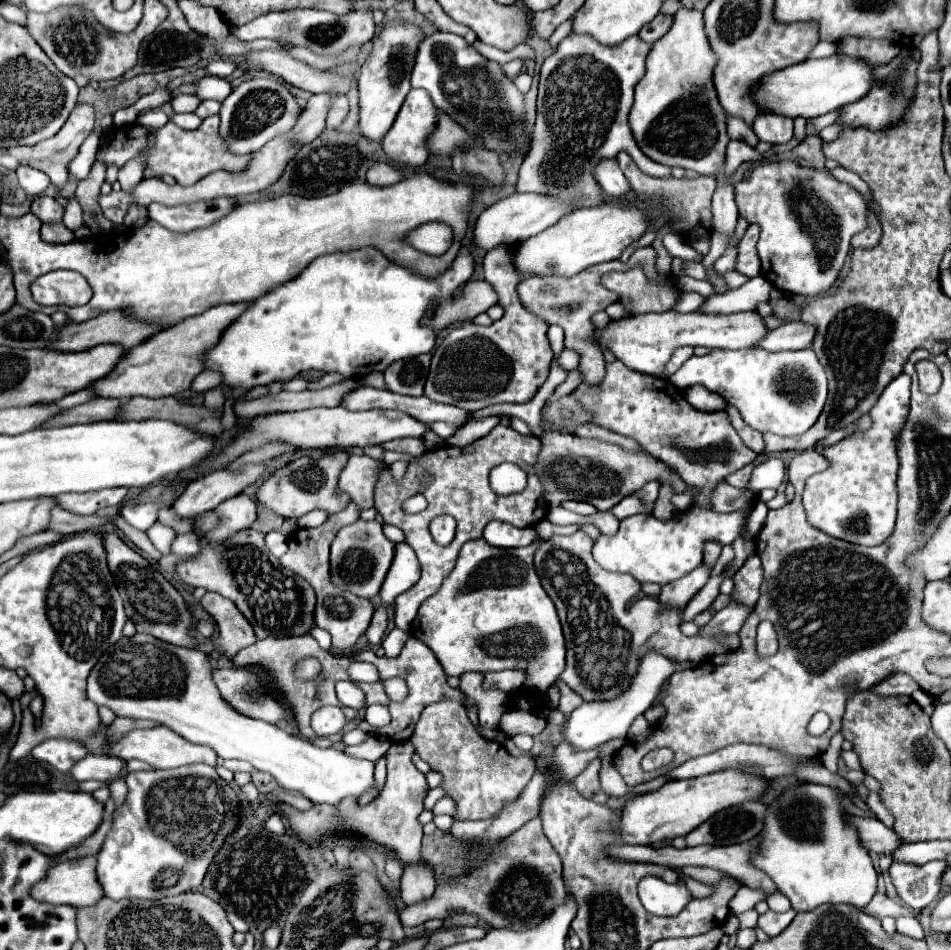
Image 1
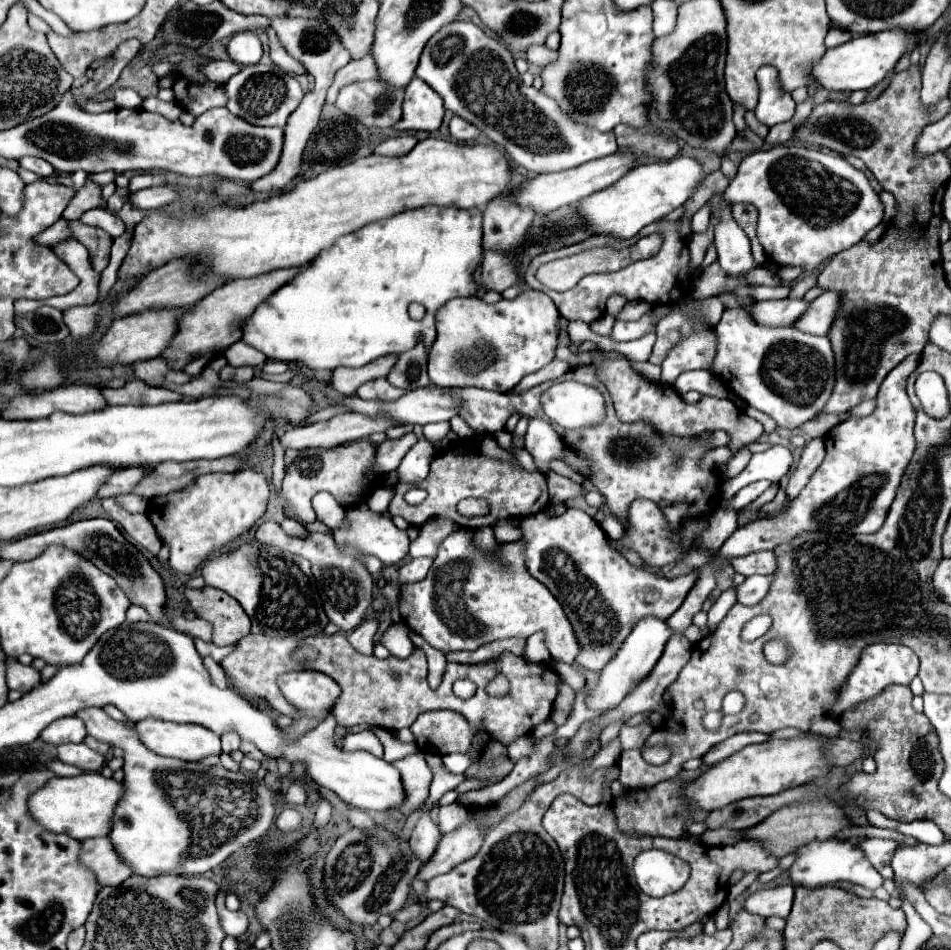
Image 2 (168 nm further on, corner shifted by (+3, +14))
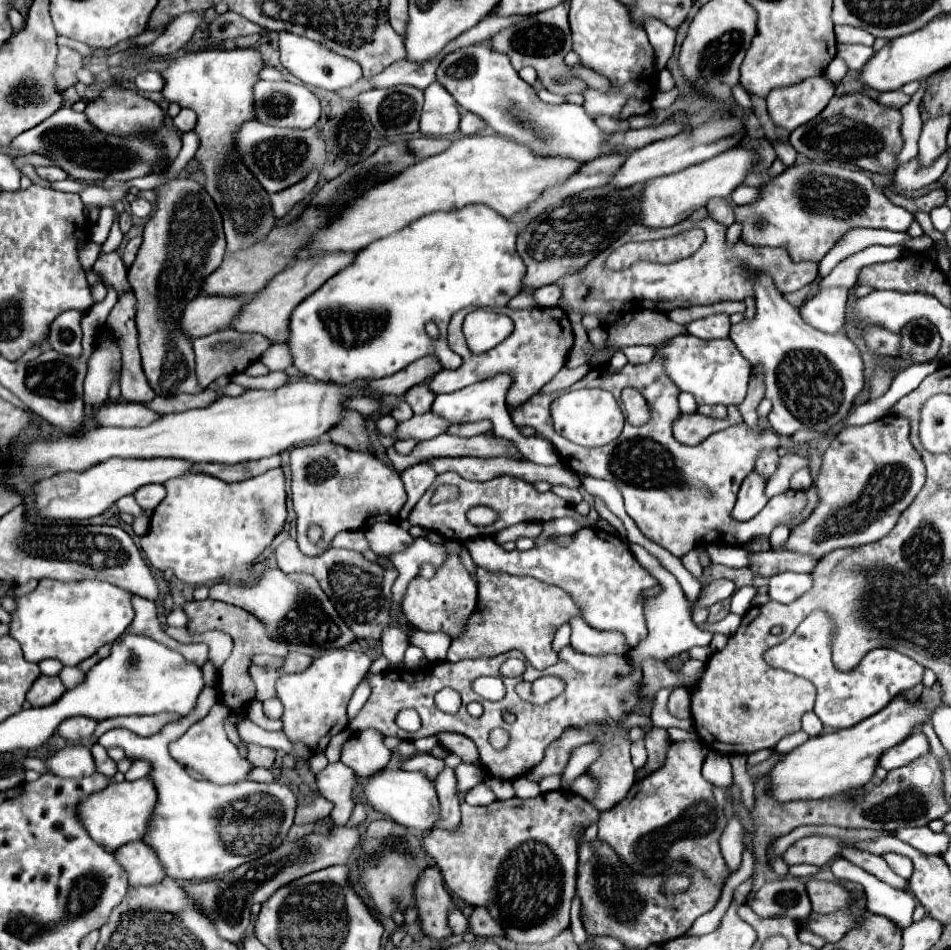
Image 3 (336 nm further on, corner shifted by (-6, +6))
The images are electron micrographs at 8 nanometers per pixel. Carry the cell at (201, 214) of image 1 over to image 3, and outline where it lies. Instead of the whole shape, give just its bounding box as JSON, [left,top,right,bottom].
[131,198,153,218]

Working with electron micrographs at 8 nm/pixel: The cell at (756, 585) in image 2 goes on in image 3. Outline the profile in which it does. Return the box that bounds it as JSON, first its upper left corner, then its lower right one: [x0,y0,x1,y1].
[767,572,811,604]

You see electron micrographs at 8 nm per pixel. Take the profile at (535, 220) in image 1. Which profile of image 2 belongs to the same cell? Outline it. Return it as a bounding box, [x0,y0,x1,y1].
[514,148,638,212]

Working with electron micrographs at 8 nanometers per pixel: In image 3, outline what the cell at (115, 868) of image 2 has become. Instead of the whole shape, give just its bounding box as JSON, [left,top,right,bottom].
[115,842,165,886]

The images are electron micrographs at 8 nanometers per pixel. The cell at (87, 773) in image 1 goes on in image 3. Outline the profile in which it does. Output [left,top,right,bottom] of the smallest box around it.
[47,746,97,778]

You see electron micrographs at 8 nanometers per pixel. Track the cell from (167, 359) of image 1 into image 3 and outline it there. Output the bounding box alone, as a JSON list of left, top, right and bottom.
[231,252,355,344]

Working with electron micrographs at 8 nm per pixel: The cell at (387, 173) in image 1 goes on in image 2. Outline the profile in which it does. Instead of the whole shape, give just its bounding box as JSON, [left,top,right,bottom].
[374,134,418,156]

